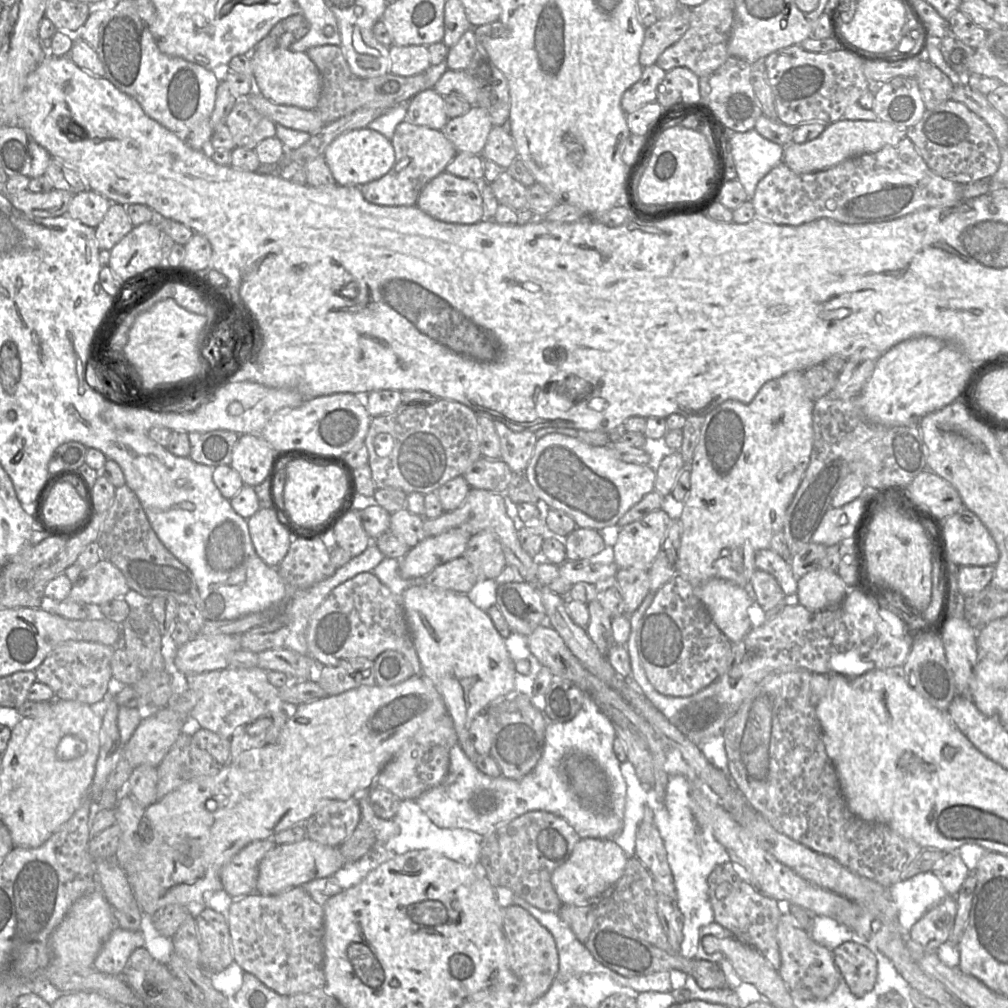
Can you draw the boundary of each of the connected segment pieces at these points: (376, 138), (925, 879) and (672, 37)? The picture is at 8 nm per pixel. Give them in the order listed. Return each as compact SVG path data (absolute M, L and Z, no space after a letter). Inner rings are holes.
M366 127L339 135L327 146L323 157L337 184L360 187L384 176L394 164L395 152L391 140Z
M933 871L916 874L888 888L898 908L898 923L908 933L921 917L945 897L947 891Z
M678 5L671 16L659 19L645 29L639 56L639 62L643 67L656 63L661 53L684 35L689 28L691 8Z

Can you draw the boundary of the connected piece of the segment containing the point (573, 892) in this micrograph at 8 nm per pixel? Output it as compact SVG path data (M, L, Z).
M581 838L569 859L553 871L551 883L562 904L584 904L608 893L623 875L627 861L627 856L615 841Z

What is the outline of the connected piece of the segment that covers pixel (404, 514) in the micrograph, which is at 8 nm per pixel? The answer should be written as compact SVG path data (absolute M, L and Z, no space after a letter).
M406 508L390 513L389 530L409 548L416 546L427 535L423 529L424 516L409 512Z

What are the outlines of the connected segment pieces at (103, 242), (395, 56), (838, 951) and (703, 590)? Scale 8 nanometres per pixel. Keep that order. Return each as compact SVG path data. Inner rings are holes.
M111 203L103 220L95 228L96 239L100 250L111 250L134 225L129 219L126 206Z
M427 46L389 47L389 71L398 76L424 74L431 66Z
M855 940L842 943L833 951L835 964L850 991L863 997L874 989L877 978L876 950Z
M710 578L694 586L694 594L731 643L741 641L751 630L748 608L754 597L749 588L725 579Z

